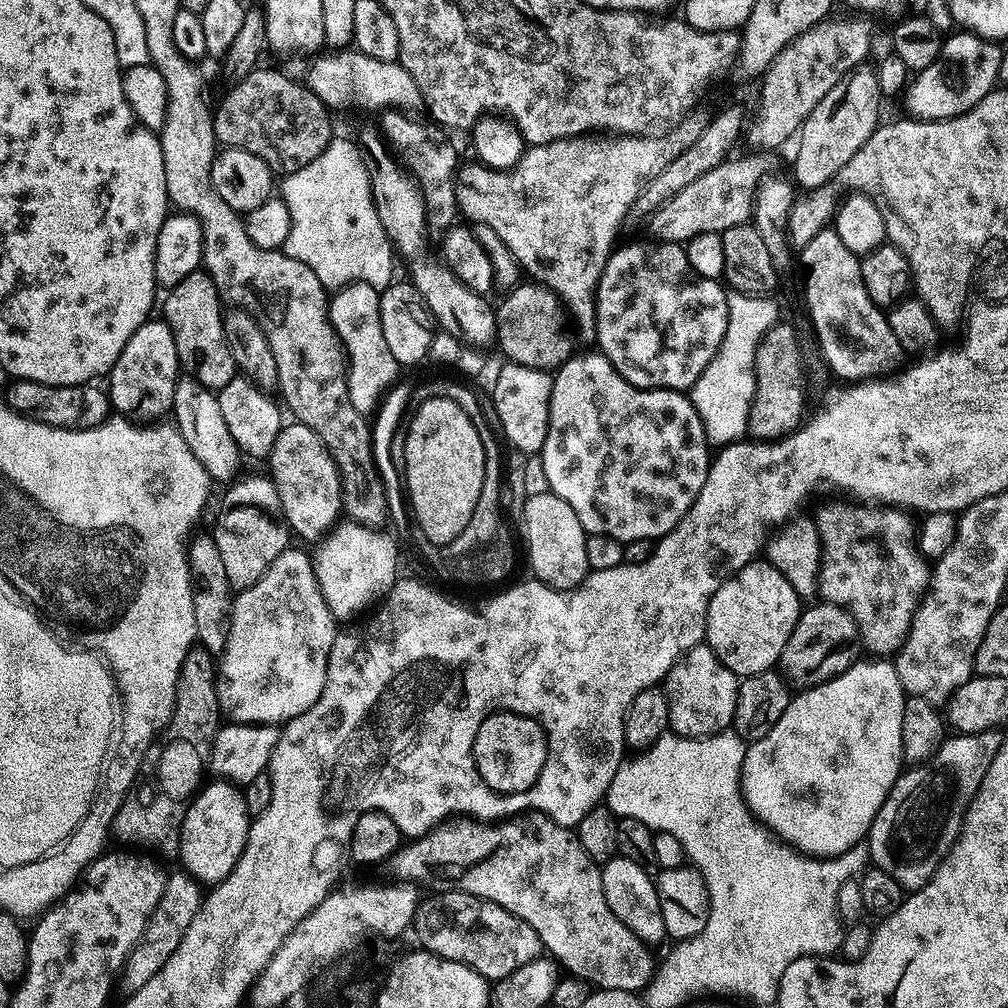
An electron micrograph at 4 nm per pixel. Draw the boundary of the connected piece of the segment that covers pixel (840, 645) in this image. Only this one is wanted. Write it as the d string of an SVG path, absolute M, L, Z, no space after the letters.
M816 602L801 611L790 634L790 642L786 642L780 655L779 667L793 685L825 684L842 674L850 665L857 663L861 655L859 652L862 652L862 641L860 626L855 618L837 604Z

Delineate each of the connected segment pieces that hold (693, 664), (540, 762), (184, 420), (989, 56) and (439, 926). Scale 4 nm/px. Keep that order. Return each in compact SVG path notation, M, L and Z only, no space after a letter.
M697 646L681 655L662 684L664 693L668 695L668 723L673 733L687 733L689 737L699 738L729 727L734 700L731 695L724 696L720 689L719 676L725 672L724 665L711 650Z
M497 710L487 713L482 726L478 726L478 734L472 743L472 761L476 767L476 773L489 790L505 796L525 792L527 788L533 788L536 785L536 779L540 777L540 771L546 762L547 753L548 737L544 735L544 725L540 723L539 719L515 710Z
M195 378L177 379L176 389L174 390L174 402L172 403L171 415L176 416L174 427L182 434L186 446L202 462L202 466L212 477L213 481L228 480L232 482L237 479L236 471L240 468L242 453L234 442L226 421L222 419L222 406L220 397L213 389L202 386Z
M960 30L949 35L941 43L940 59L926 66L921 72L915 73L914 79L909 83L906 89L908 108L912 111L909 113L918 120L948 120L952 116L960 116L970 111L975 104L982 102L982 98L986 98L988 92L997 87L1002 58L1006 55L1005 49L1000 48L1003 47L997 41L984 40L967 30Z
M459 890L451 891L433 900L425 899L416 909L414 933L427 951L444 960L462 962L489 982L514 974L514 970L541 955L538 934L534 934L526 922L494 902Z

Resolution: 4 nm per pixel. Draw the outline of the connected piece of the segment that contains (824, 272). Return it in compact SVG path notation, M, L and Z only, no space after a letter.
M825 230L810 238L799 255L804 263L804 304L808 307L808 320L812 323L820 356L828 363L829 370L834 375L841 376L841 381L844 382L871 380L891 373L902 357L902 349L898 338L894 338L894 330L890 330L887 315L870 298L870 294L866 294L860 269L861 257L848 249L846 242L842 242L835 230Z

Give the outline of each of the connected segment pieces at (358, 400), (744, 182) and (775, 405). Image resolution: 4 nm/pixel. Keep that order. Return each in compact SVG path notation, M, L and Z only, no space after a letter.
M347 284L333 291L328 302L328 320L344 350L348 393L354 410L375 413L386 391L397 383L396 371L402 368L394 354L390 354L390 346L386 346L386 338L382 335L380 292L369 284Z
M748 154L745 160L737 164L725 162L714 170L694 178L694 182L680 190L671 200L657 208L647 219L649 232L661 243L686 244L698 234L724 233L736 225L747 223L751 219L752 197L756 183L769 171L767 155Z
M777 322L760 339L756 356L756 389L748 415L747 435L756 442L771 442L796 431L805 419L804 412L804 356L800 353L800 340L788 324Z

